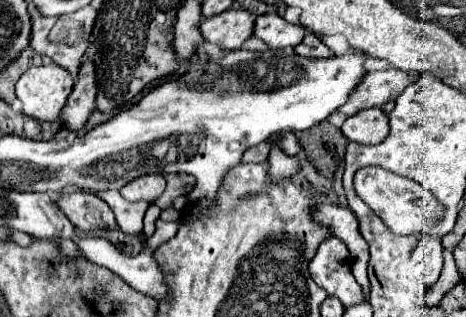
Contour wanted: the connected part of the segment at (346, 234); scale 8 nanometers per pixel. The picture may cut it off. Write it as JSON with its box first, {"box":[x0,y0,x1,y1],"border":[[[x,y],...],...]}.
{"box":[315,195,369,291],"border":[[[323,195],[317,197],[317,211],[315,217],[319,223],[325,223],[327,227],[333,227],[333,235],[343,239],[355,259],[353,273],[357,281],[361,283],[363,291],[369,291],[369,279],[367,279],[367,261],[369,261],[369,245],[359,233],[359,219],[355,213],[347,207],[331,205]]]}

